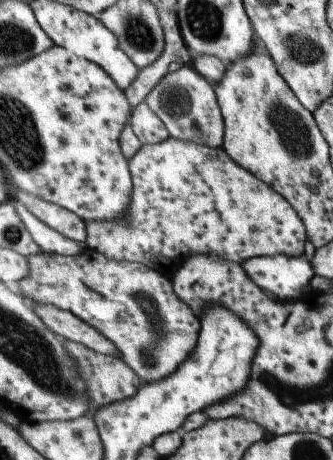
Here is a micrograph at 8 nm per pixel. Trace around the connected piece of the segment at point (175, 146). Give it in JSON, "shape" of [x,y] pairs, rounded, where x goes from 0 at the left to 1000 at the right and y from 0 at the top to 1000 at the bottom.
{"shape":[[[514,296],[480,313],[429,313],[384,357],[402,417],[378,470],[366,478],[258,480],[264,539],[294,543],[336,565],[420,572],[520,607],[550,572],[595,552],[643,552],[727,576],[763,557],[808,550],[901,561],[919,543],[922,493],[883,448],[817,404],[721,361],[670,317],[625,322]]]}

